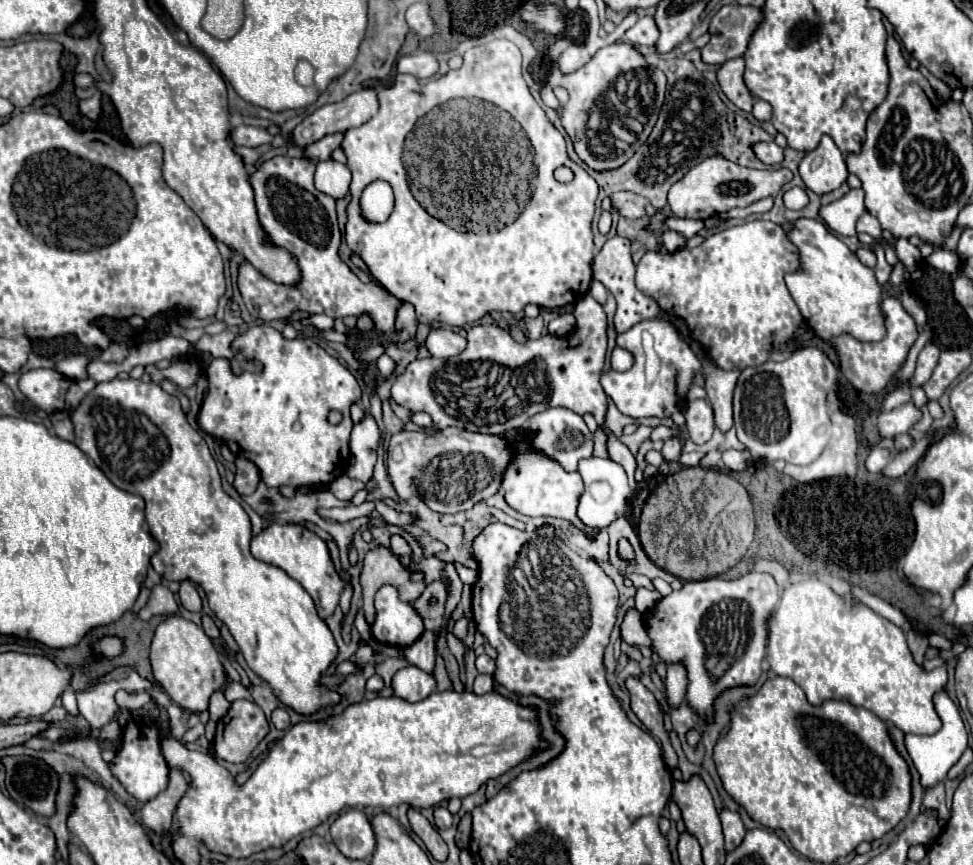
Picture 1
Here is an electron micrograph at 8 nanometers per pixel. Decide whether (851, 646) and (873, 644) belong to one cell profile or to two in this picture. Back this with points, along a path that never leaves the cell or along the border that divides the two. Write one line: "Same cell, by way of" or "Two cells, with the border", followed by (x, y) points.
Same cell, by way of (871, 629)

